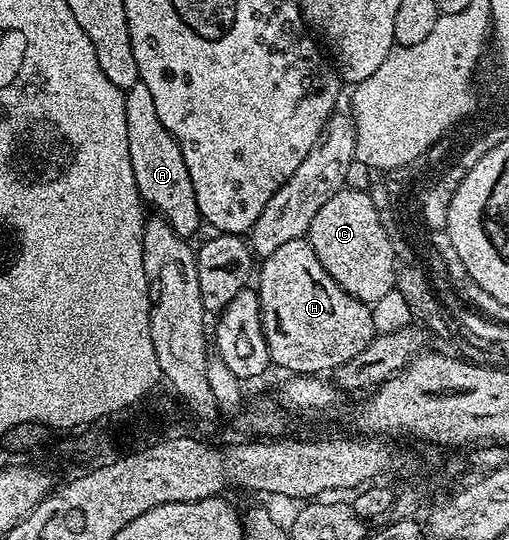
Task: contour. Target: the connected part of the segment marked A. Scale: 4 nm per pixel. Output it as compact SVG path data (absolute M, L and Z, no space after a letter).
M137 79L135 86L124 89L125 109L127 110L127 150L131 150L131 170L135 174L135 186L139 190L142 201L156 215L168 222L180 236L193 238L197 227L202 227L201 211L195 202L195 186L191 186L191 174L187 174L187 162L183 162L183 150L179 150L179 142L159 122L159 113L155 110L155 102L151 98L151 90L145 83Z

